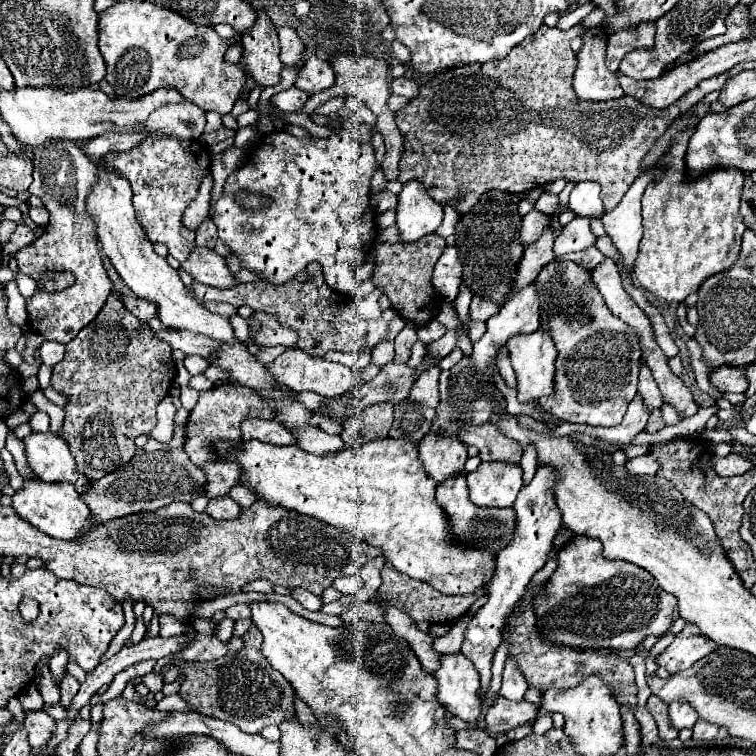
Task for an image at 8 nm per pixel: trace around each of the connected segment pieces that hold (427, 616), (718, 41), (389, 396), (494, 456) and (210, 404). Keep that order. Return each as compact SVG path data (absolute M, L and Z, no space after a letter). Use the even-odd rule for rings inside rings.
M385 559L385 569L381 571L381 577L383 577L383 585L379 587L381 597L383 597L387 603L391 603L391 605L403 609L403 611L405 611L411 619L415 619L417 623L421 623L421 621L429 621L429 623L451 623L451 621L459 619L461 615L465 615L465 613L469 611L469 607L471 607L481 595L485 595L485 591L487 591L487 587L483 585L483 587L479 587L479 591L475 591L475 593L471 593L471 595L443 595L443 593L439 593L437 589L433 589L429 583L411 579L409 575L397 571L397 569L389 563L389 559Z
M737 3L729 15L727 15L727 33L725 35L719 35L719 37L711 37L711 39L705 39L701 41L699 45L695 45L691 51L683 53L679 59L673 61L673 65L683 65L683 63L689 63L693 61L695 57L711 51L711 49L717 49L721 45L727 45L727 43L737 43L737 41L743 41L747 39L753 31L751 31L751 19L749 19L749 7L743 5L743 3Z
M391 361L381 367L377 377L373 377L369 383L363 383L357 389L359 405L375 405L375 403L399 405L409 397L415 379L417 379L415 367Z
M485 423L479 427L467 427L461 435L465 445L475 445L479 449L481 461L501 461L501 463L521 463L521 445L507 439L495 423Z
M223 383L221 387L199 391L199 401L193 407L189 423L187 423L187 441L183 445L185 453L197 467L201 467L207 461L215 461L215 457L209 455L207 451L207 443L213 443L215 439L231 439L237 443L237 439L241 437L239 425L241 421L249 418L275 419L275 413L269 403L259 401L255 393L247 391L247 387L237 385L237 383Z

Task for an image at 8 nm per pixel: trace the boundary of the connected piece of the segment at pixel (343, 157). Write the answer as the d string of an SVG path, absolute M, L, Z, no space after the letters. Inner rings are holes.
M343 117L345 125L337 135L329 139L297 139L287 131L275 131L265 135L257 149L251 151L249 161L237 167L225 181L225 197L221 197L215 205L215 225L219 231L219 239L231 249L235 257L239 257L241 267L259 275L261 281L271 285L283 285L293 279L299 271L307 267L311 261L319 261L325 273L325 279L335 291L357 295L359 281L355 277L355 269L363 263L373 241L377 237L375 211L369 207L369 185L375 173L375 151L371 147L371 127L355 125L347 117ZM239 189L249 189L253 193L269 195L273 205L267 211L243 213L235 203L235 195Z

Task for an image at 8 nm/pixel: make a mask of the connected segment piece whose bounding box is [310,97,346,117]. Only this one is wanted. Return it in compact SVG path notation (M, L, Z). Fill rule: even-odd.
M336 97L330 99L329 101L325 102L324 105L319 106L314 110L314 112L310 115L324 115L329 116L331 113L337 113L343 105L345 104L346 97Z

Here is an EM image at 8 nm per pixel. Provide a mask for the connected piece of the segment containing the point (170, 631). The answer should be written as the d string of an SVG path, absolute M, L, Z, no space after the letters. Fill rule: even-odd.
M159 617L159 625L161 625L161 631L159 635L161 637L173 637L173 635L183 635L185 631L191 629L191 623L181 623L177 621L175 617Z

